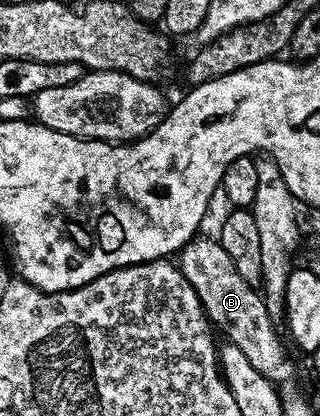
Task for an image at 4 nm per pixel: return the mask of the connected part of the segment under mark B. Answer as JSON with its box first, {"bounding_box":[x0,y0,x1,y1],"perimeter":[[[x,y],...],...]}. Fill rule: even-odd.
{"bounding_box":[178,235,292,383],"perimeter":[[[197,235],[179,250],[178,264],[182,275],[194,287],[209,322],[224,332],[226,340],[235,352],[246,355],[250,367],[273,383],[292,373],[292,361],[276,334],[277,322],[268,313],[268,304],[258,292],[257,286],[246,283],[234,267],[234,259],[226,255],[215,236]],[[180,257],[180,258],[179,258]]]}

